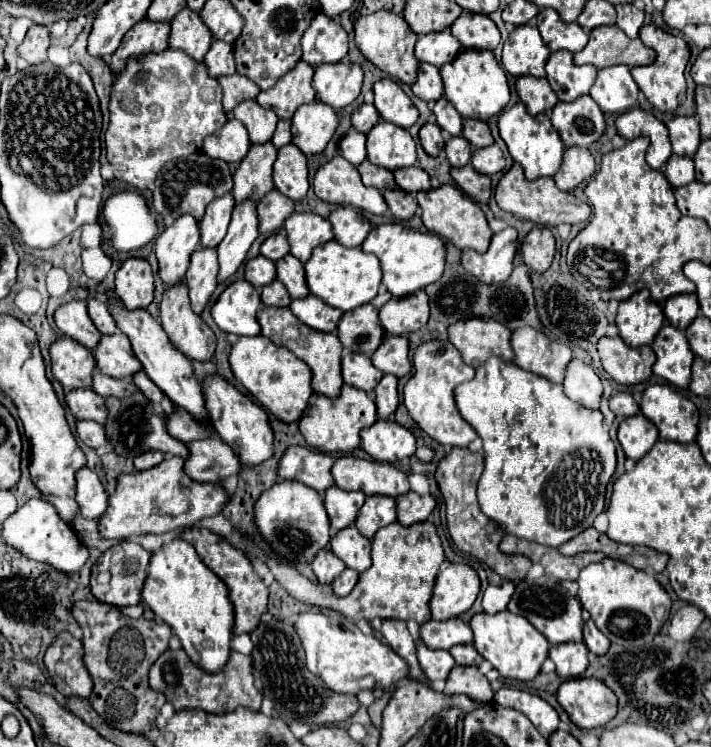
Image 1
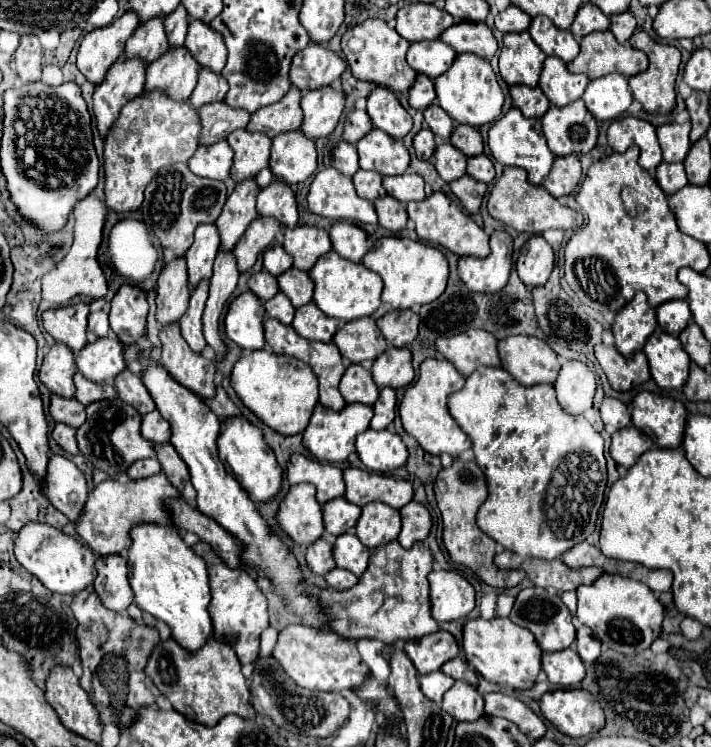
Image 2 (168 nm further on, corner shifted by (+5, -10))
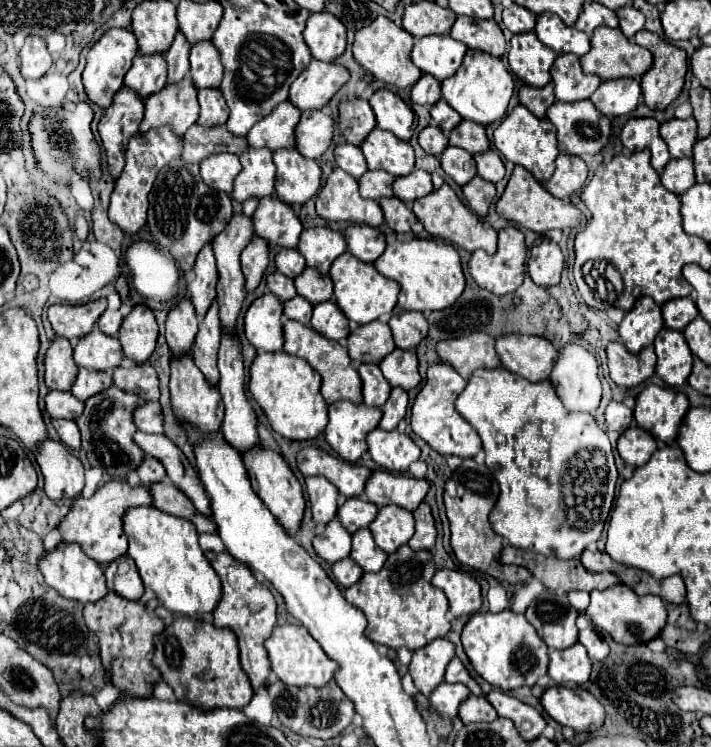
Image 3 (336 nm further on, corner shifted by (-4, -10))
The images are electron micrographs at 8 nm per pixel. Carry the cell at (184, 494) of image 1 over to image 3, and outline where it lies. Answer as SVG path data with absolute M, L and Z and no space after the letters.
M118 480L106 482L90 498L80 496L72 504L70 512L64 516L64 520L58 526L58 530L62 534L62 542L80 544L80 548L84 550L84 554L88 558L92 558L98 564L108 564L108 562L116 560L118 556L122 556L128 548L126 536L122 532L124 510L136 508L136 506L150 506L150 504L152 504L152 496L150 496L148 488L128 486L126 482L118 482Z

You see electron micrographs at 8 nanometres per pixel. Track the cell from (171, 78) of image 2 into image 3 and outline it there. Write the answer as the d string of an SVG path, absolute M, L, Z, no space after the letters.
M184 80L174 86L152 94L146 104L146 114L140 124L140 132L148 132L160 126L172 126L172 132L182 138L184 132L198 120L198 98L196 86Z

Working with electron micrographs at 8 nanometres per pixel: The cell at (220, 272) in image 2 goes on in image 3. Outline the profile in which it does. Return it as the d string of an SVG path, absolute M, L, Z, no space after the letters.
M222 334L222 344L220 344L220 358L218 358L218 368L220 368L220 382L218 382L218 390L222 394L222 402L226 408L226 416L222 422L222 436L224 440L238 450L240 454L252 450L258 446L260 438L258 438L258 430L256 430L256 412L250 404L250 400L246 398L246 388L244 388L244 364L242 364L242 352L240 352L240 342L236 342L236 338Z

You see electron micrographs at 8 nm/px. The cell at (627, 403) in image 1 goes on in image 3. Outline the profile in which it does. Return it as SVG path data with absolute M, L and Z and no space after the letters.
M610 402L606 408L606 424L610 430L624 432L632 424L632 418L634 418L632 410L622 402Z

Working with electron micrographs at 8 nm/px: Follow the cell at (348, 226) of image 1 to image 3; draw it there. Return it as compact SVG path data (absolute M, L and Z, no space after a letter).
M350 226L346 232L348 250L362 262L372 264L386 250L386 236L372 226Z

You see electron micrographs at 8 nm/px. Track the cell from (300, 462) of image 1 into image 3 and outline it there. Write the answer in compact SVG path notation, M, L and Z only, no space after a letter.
M308 446L298 452L298 470L306 478L308 476L328 478L346 498L362 495L372 474L366 466L344 462L342 458L336 458L316 446Z

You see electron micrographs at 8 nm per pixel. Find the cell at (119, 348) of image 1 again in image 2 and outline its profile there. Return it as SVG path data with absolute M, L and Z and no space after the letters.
M97 338L75 356L79 372L93 382L113 380L125 368L123 344L117 338Z

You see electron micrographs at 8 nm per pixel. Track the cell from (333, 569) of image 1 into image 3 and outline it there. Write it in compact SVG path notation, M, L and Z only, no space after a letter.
M334 518L330 520L324 530L314 538L314 550L326 562L338 562L350 556L352 534Z

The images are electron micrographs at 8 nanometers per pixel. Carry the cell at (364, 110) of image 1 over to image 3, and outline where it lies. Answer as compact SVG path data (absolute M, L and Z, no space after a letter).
M362 98L340 102L338 128L350 144L360 146L364 142L364 138L376 128L376 116L374 116L370 104Z

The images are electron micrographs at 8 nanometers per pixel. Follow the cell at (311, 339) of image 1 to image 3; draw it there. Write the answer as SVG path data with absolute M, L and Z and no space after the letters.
M288 320L284 324L284 352L306 360L322 376L322 396L326 404L334 404L336 400L350 400L352 404L362 404L362 380L350 364L346 346L320 336L316 330L312 330L306 324Z

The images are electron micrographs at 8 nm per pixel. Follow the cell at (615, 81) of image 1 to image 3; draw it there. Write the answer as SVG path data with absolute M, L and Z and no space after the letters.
M618 78L602 82L590 100L606 116L624 116L638 106L640 96L642 90L636 78Z

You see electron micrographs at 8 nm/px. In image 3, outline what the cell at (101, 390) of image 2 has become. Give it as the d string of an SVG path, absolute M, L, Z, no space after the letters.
M78 368L78 376L76 382L72 384L72 394L78 400L86 400L102 390L106 390L108 386L112 386L112 376L108 372L98 372L98 370L86 370L86 368Z

